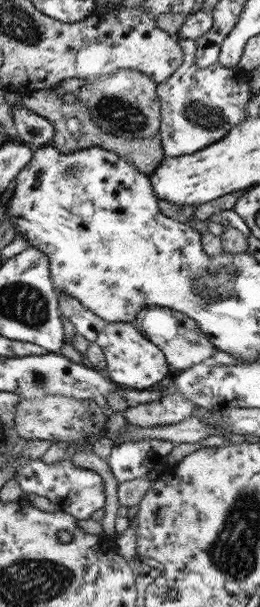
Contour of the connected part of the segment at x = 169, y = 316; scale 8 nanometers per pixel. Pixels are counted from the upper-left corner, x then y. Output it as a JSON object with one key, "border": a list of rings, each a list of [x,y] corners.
{"border":[[[145,307],[138,312],[132,325],[164,353],[167,365],[174,374],[200,363],[210,362],[210,359],[216,353],[219,353],[219,350],[212,344],[211,339],[201,331],[196,320],[169,307]]]}

